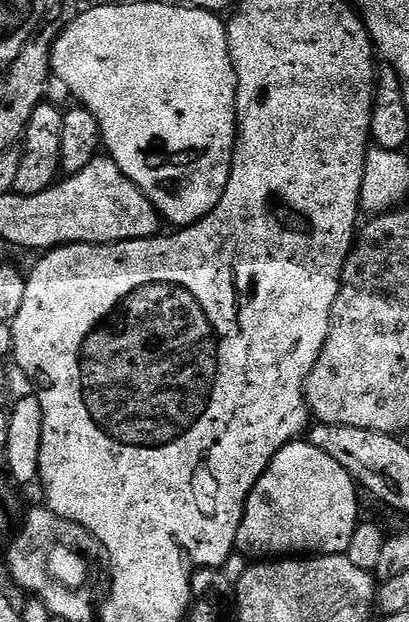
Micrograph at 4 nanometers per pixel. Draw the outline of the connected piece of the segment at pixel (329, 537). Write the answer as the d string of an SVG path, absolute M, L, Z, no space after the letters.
M296 440L290 442L285 448L281 448L281 452L277 452L277 456L273 456L273 460L267 465L267 470L261 476L261 480L257 480L257 484L251 490L250 496L243 509L243 519L239 525L239 531L235 537L235 550L242 554L248 560L271 560L276 556L318 556L320 554L346 554L349 548L349 540L353 540L353 532L355 527L361 521L359 515L359 494L357 484L349 476L349 472L345 472L345 468L341 468L341 464L337 464L337 460L332 460L329 456L325 456L325 452L313 448L311 443L306 440Z

